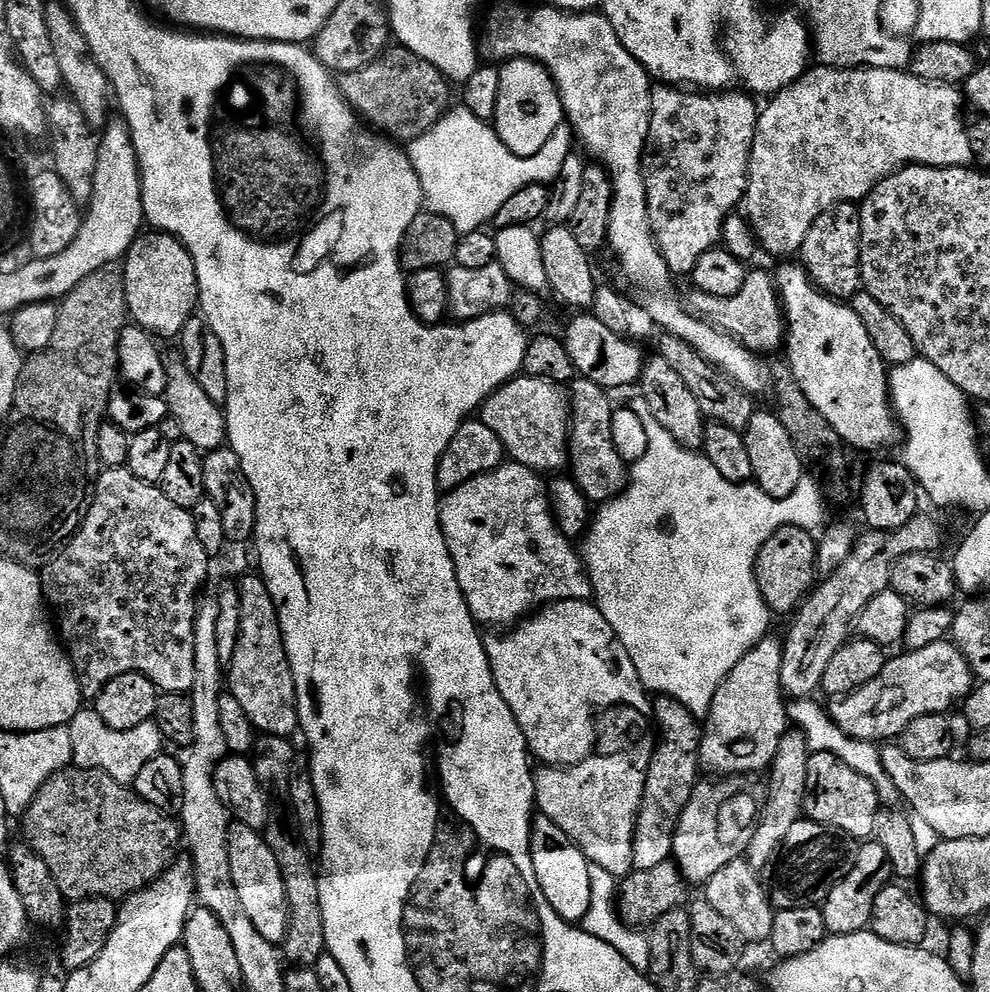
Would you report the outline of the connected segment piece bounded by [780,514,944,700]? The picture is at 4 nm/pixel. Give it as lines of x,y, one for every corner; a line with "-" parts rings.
924,514
910,518
910,522
906,522
906,526
898,526
898,530
868,530
865,533
857,539
846,562
842,562
834,574
823,577
791,617
788,637
782,640
784,653
780,685
784,688
785,697
794,700
815,697
815,692
821,691
820,683
822,678
826,678
826,669
834,654
838,654
853,635
856,619
862,610
866,610
878,594
889,591
890,574
898,558
919,552
939,553
940,543
944,540
939,522

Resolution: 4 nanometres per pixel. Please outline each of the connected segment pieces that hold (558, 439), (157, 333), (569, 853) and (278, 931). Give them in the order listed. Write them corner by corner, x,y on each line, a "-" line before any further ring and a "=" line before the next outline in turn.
523,374
516,376
484,399
484,403
478,409
478,419
490,426
494,434
498,434
498,442
502,442
505,453
517,464
532,468
541,474
556,474
563,469
560,468
563,464
565,467
569,463
568,437
572,422
572,401
569,389
563,384
550,382
550,378
534,378
=
145,231
130,246
122,261
124,293
129,317
157,338
179,337
186,322
197,311
200,302
198,274
190,250
169,232
=
541,815
533,819
530,846
534,874
538,878
538,886
542,894
546,894
546,902
554,906
554,914
558,914
558,918
573,926
579,925
586,918
587,910
590,908
588,859
584,857
580,847
559,826
554,826
550,818
=
239,822
228,825
228,849
230,850
230,874
234,874
234,887
238,889
238,898
246,910
254,930
266,938
266,942
283,945
288,929
288,903
286,886
282,882
282,870
274,850
264,841
257,829

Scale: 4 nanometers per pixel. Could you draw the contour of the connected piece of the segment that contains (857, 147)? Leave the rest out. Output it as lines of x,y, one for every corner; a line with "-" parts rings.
812,66
804,75
796,79
796,83
791,84
788,88
783,88
782,91
777,92
775,96
767,101
768,104
759,109
760,117
758,118
758,126
754,134
754,146
750,154
750,166
748,167
748,189
744,192
742,201
743,211
746,213
746,219
752,225
752,230
756,234
757,245
761,249
764,248
772,256
788,256
784,258
792,258
797,255
802,246
802,242
806,242
806,234
810,230
810,226
814,226
814,222
826,210
830,210
835,204
847,204
849,202
863,201
864,197
868,196
873,190
874,186
879,180
885,180
887,176
891,176
893,172
900,171
901,168
907,168
910,164
921,164
922,166
934,166
935,168
966,168
973,163
972,151
970,150
970,142
968,141
968,129
966,127
966,120
960,117
960,100
962,104
962,92
959,87
951,84
932,84
930,81
920,80
918,77
909,74
904,70
897,70
894,68
829,68
827,66

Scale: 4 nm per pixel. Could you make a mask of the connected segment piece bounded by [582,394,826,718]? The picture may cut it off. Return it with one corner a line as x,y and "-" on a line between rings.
639,394
633,396
630,406
634,410
634,414
638,414
638,418
642,418
642,427
646,429
646,454
642,454
642,458
638,458
638,462
631,465
628,485
625,486
623,492
613,500
599,505
582,540
582,559
592,583
594,603
606,618
606,622
610,622
614,634
618,634
622,646
626,646
626,654
630,654
630,662
634,662
634,670
638,670
638,678
644,683
645,689
652,694
674,698
678,702
682,702
682,706
686,706
686,710
690,710
690,714
703,718
710,710
710,702
714,698
718,686
728,677
730,670
734,670
734,666
738,666
738,662
742,662
744,655
759,640
765,639
769,635
768,623
774,620
774,616
768,611
768,604
762,598
756,581
756,559
762,546
768,541
770,534
782,530
782,526
798,526
809,530
819,529
825,523
826,496
821,485
808,474
805,474
798,482
798,490
794,490
794,494
781,500
770,498
770,494
766,494
752,482
747,484
726,482
726,478
722,478
722,474
718,474
714,462
707,460
700,452
692,452
689,448
683,448
678,446
678,442
674,442
670,430
665,430
659,424
658,418
654,418
654,414
650,414
650,406
646,406
644,396

